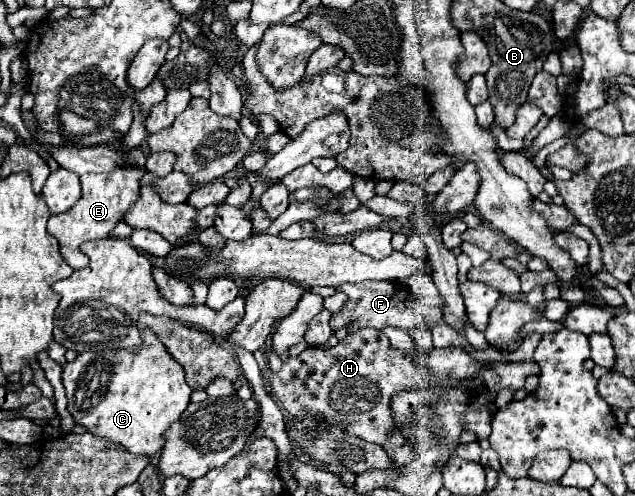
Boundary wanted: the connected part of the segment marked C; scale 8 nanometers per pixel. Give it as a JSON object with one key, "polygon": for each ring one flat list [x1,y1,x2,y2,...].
{"polygon":[[143,329,141,347,131,349,105,349,105,351,85,351,79,353,73,363,63,367,63,385,67,393,67,409,73,421,93,433,99,439,107,439,111,443,119,443,125,451,139,457,153,457,163,449,163,433,175,419,181,417,185,407,189,405,189,397,193,389,185,381,183,367,167,355,165,345,157,339,151,329]]}

